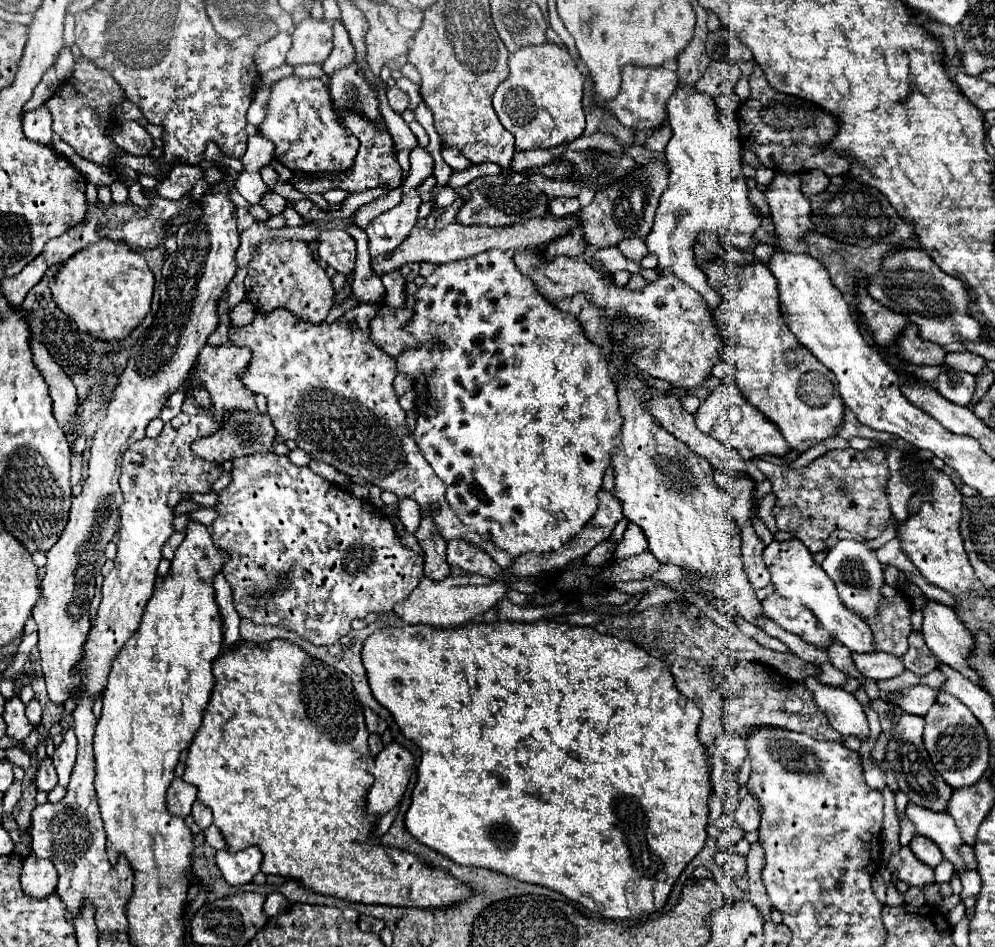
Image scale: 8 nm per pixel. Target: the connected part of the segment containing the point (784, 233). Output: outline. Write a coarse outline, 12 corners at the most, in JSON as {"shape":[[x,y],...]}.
{"shape":[[799,174],[765,190],[777,250],[805,254],[813,228]]}

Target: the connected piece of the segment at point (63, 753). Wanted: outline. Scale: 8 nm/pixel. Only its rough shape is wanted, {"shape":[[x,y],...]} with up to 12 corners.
{"shape":[[73,730],[63,734],[55,748],[53,764],[59,784],[67,788],[75,766],[77,738]]}

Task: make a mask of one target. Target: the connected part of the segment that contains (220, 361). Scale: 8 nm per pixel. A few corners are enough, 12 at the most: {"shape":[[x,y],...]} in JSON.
{"shape":[[233,344],[201,348],[181,412],[207,410],[193,398],[203,386],[211,414],[255,412],[241,384],[249,350]]}

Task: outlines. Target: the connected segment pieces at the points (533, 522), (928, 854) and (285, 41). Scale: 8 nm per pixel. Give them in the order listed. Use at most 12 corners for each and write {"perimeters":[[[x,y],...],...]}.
{"perimeters":[[[507,252],[437,266],[397,372],[453,512],[511,556],[593,518],[601,348]],[[925,836],[913,838],[909,848],[925,864],[939,866],[941,850]],[[279,32],[255,52],[259,72],[285,64],[291,36]]]}

